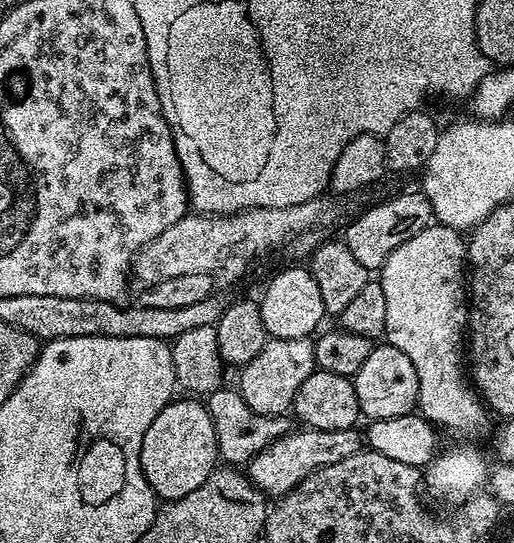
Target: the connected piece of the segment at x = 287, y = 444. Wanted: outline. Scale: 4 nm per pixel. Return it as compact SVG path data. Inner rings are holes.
M351 427L349 429L319 429L313 430L310 428L300 429L301 432L288 432L284 437L274 441L273 444L266 446L257 456L251 458L247 464L248 478L255 486L261 490L264 495L271 498L280 498L287 494L300 483L305 476L309 476L312 472L319 470L321 467L328 467L329 464L335 464L340 460L348 459L349 456L358 454L360 450L364 449L365 438L362 431L358 427Z

